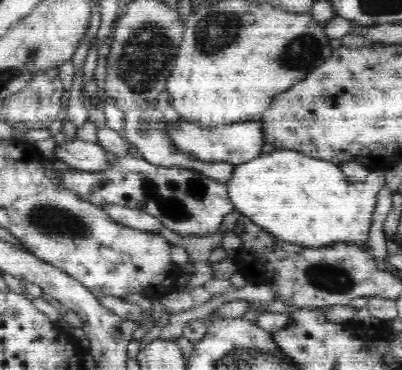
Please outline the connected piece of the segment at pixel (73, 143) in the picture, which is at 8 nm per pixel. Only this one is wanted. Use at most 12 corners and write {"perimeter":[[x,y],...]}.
{"perimeter":[[78,136],[56,146],[72,169],[106,170],[114,158],[98,143]]}

